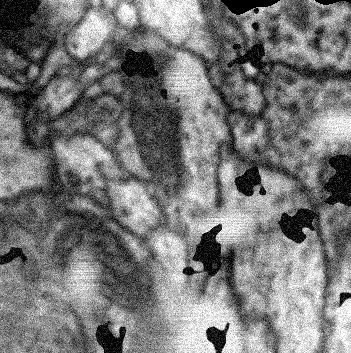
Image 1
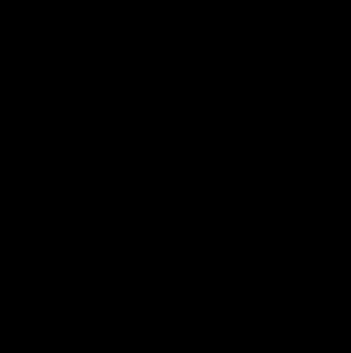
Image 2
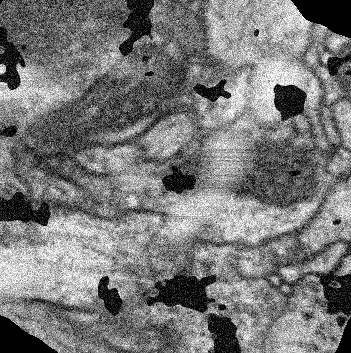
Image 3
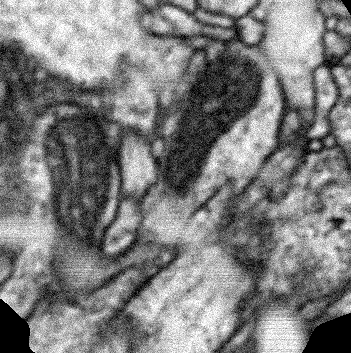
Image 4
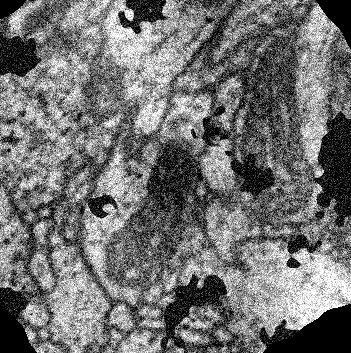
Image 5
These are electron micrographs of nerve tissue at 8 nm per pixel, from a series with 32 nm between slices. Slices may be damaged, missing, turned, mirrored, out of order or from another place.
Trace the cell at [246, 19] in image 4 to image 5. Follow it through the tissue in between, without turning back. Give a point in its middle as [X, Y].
[121, 318]

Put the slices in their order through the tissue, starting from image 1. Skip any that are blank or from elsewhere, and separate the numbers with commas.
1, 3, 4, 5

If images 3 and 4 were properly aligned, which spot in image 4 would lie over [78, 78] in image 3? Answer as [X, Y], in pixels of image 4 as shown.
[41, 209]

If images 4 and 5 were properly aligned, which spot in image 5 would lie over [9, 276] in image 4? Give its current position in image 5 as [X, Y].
[332, 45]

